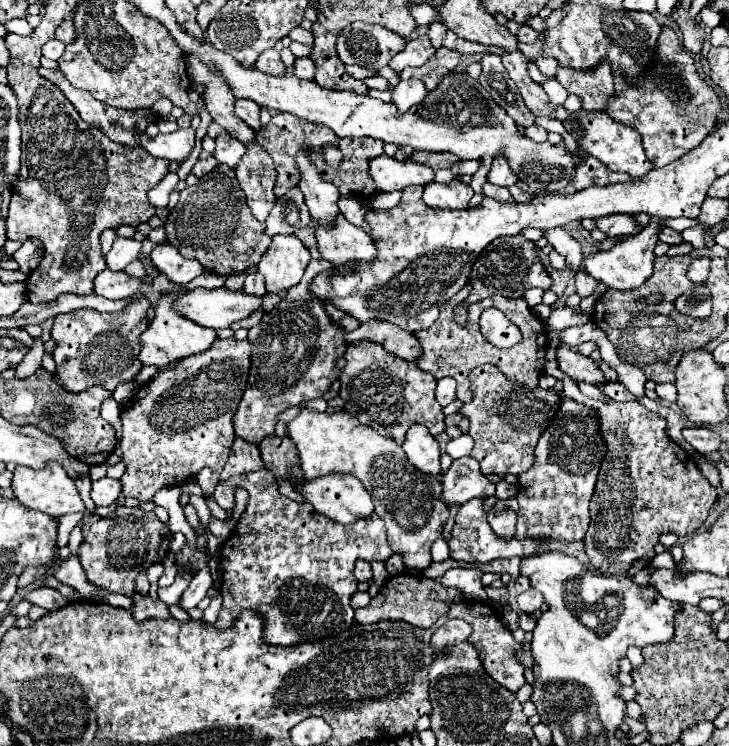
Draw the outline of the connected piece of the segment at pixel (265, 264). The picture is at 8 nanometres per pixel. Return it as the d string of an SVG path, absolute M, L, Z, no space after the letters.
M274 236L266 256L262 256L258 272L266 276L268 292L286 292L296 286L310 264L308 248L296 236Z

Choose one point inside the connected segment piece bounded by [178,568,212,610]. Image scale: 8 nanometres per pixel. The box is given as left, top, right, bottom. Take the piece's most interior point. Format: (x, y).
(194, 594)

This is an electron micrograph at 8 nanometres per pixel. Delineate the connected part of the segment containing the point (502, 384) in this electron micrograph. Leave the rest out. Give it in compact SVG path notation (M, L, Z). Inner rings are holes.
M494 364L478 366L470 372L472 400L460 408L470 420L468 434L474 440L470 456L478 460L482 474L522 474L534 464L534 448L538 438L550 426L560 408L560 392L554 388L526 388L510 382Z

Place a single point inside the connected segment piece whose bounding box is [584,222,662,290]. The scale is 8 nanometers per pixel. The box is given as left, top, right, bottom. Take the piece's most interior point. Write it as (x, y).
(629, 264)

